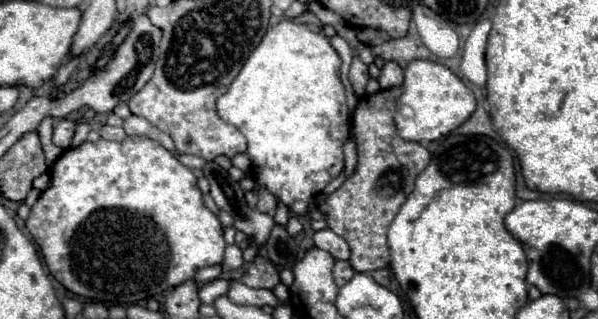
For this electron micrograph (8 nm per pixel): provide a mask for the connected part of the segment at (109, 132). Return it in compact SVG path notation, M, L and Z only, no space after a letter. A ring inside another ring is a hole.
M104 126L102 130L100 130L100 136L102 138L106 138L106 140L124 140L126 138L126 132L124 132L124 128L116 128L116 126Z

